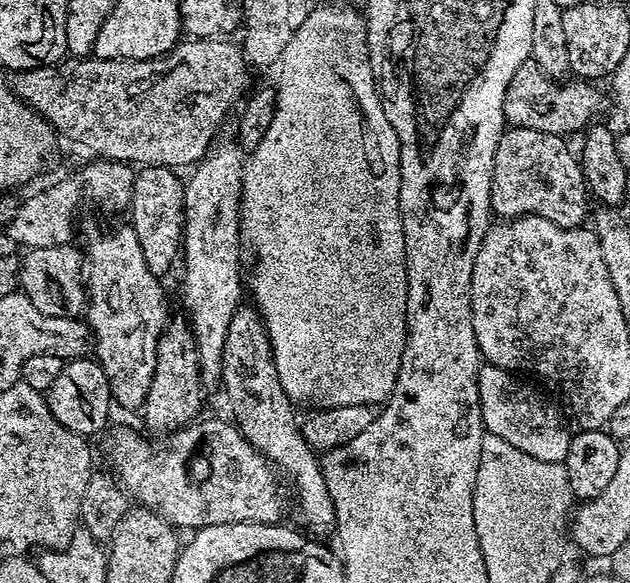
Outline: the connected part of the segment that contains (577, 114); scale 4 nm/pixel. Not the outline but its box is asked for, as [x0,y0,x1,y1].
[503,62,603,137]

